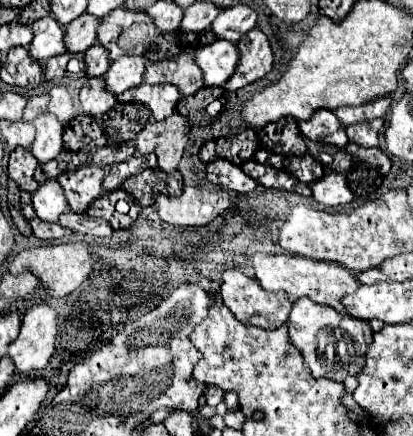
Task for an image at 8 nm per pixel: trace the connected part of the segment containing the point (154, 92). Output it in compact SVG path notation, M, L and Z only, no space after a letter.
M141 83L139 87L133 87L121 95L117 95L119 101L135 101L135 103L143 103L151 109L153 119L161 121L169 115L175 113L175 107L181 99L181 93L175 85L163 83L163 85L147 85Z

